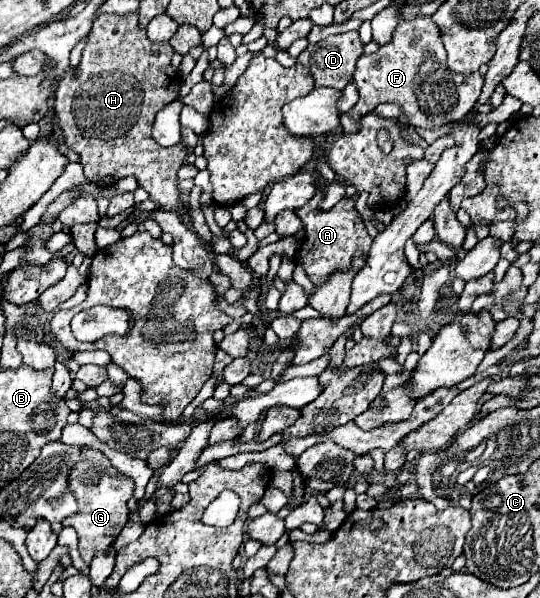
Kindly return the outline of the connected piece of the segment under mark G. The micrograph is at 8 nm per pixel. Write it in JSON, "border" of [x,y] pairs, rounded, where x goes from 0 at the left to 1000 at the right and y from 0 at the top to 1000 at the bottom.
{"border":[[[159,749],[148,776],[141,776],[141,783],[133,786],[130,816],[133,823],[141,823],[144,856],[130,863],[126,870],[119,870],[115,876],[133,880],[144,890],[148,930],[159,943],[167,943],[174,926],[200,920],[200,913],[211,910],[222,886],[230,883],[237,870],[237,856],[241,856],[233,849],[233,839],[244,833],[248,806],[237,796],[222,793],[185,753]]]}

